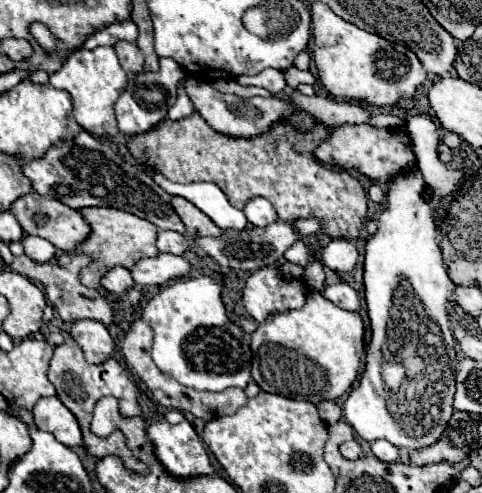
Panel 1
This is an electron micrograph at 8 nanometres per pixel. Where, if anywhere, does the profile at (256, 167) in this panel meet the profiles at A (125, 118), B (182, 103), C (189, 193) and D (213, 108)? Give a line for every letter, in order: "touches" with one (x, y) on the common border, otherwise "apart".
A: touches (147, 130)
B: touches (180, 118)
C: touches (201, 182)
D: touches (230, 134)

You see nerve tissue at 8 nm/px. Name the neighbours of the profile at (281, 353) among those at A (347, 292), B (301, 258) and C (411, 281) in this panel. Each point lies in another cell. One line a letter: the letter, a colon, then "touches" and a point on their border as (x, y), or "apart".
A: touches (337, 304)
B: apart
C: touches (358, 376)

